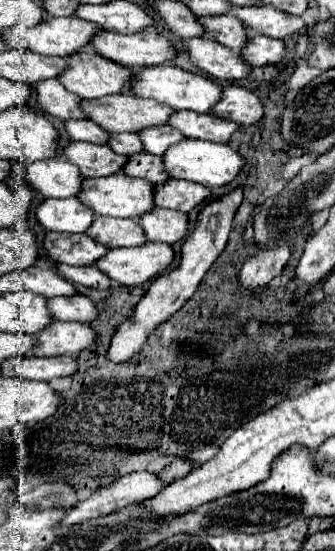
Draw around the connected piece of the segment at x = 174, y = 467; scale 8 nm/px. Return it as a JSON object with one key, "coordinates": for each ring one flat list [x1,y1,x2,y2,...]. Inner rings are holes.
{"coordinates":[[174,458,172,462,164,464,164,468,158,470,156,474,158,474,162,480,166,480,166,482,170,484,170,482,174,482,174,480,178,480,178,478,188,476,190,470,192,470,192,462,182,460,182,458]]}

